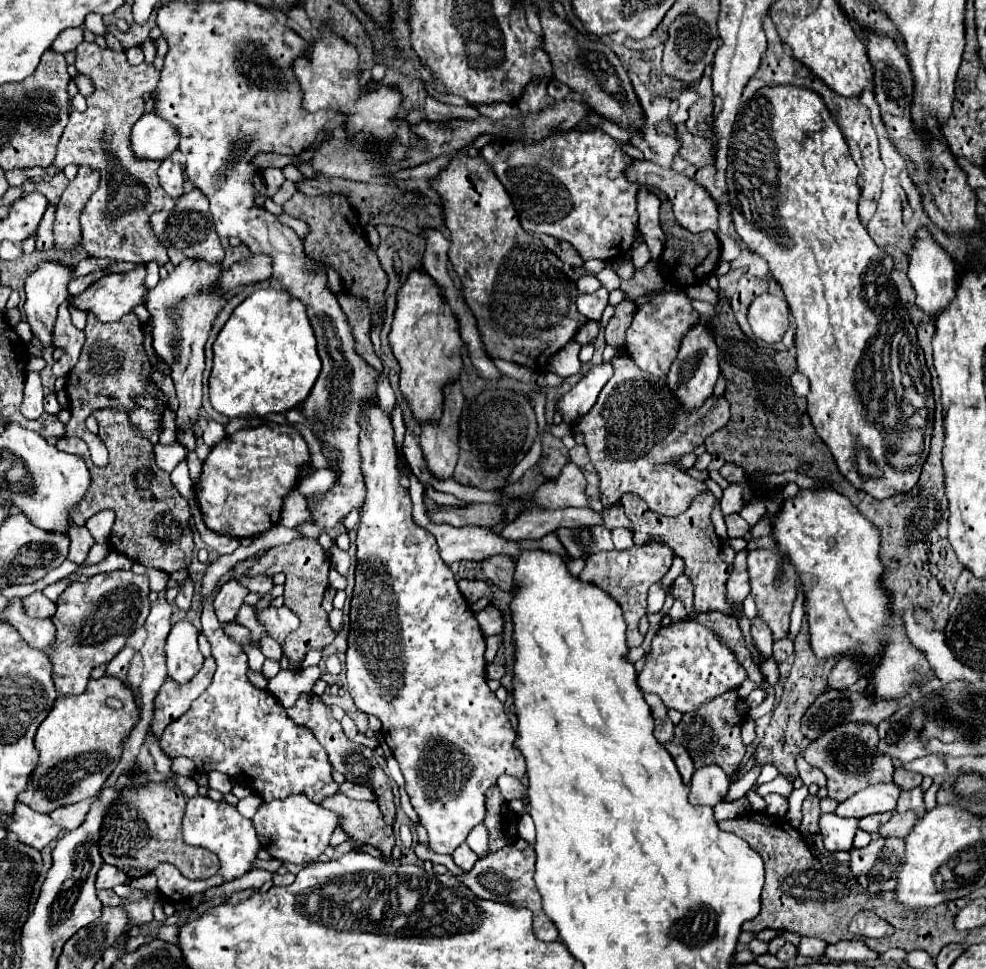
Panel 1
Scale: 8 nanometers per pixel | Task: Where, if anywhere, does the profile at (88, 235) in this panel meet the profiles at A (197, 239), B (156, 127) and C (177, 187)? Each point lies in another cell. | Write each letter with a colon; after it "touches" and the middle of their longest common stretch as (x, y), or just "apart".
A: touches (152, 230)
B: touches (131, 147)
C: touches (161, 185)

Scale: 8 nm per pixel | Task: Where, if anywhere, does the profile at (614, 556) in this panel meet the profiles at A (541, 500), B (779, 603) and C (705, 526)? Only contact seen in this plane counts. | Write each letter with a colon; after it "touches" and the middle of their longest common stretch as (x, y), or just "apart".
A: apart
B: apart
C: touches (670, 546)

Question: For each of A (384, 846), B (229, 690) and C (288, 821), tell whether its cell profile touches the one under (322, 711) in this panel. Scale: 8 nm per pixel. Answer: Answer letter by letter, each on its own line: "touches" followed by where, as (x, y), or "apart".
A: touches (382, 814)
B: touches (312, 735)
C: apart

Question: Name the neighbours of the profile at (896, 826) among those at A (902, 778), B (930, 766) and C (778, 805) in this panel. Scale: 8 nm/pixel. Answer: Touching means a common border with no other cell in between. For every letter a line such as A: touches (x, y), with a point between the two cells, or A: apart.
A: apart
B: apart
C: apart

